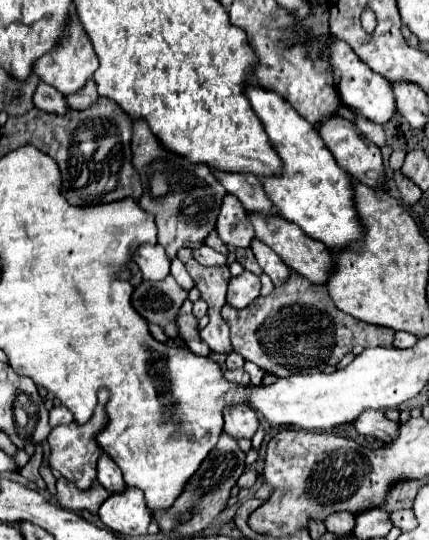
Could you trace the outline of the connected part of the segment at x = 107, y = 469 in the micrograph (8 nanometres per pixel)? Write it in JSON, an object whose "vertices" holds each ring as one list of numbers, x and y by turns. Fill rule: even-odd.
{"vertices":[[101,455,97,463,97,479,109,493,125,491,125,481,121,477,121,469,117,469,115,461,107,455]]}

